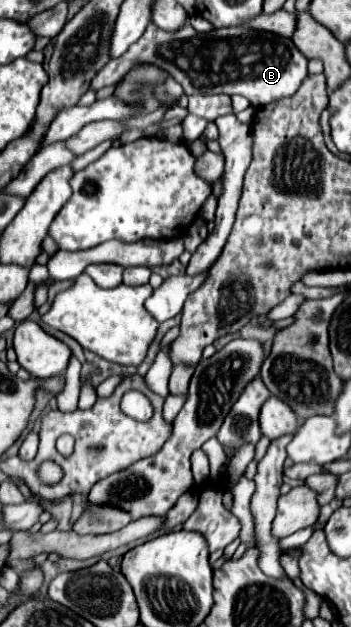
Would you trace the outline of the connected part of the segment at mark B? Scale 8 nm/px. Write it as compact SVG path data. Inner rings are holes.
M150 23L144 35L122 57L110 59L98 71L90 83L90 89L98 91L102 87L116 85L134 63L154 63L166 69L184 87L186 95L242 95L254 107L262 107L282 97L294 95L308 75L308 59L298 51L292 39L282 35L248 27L226 27L212 29L210 37L172 37L170 31L162 31L158 25ZM198 47L200 53L196 53Z

